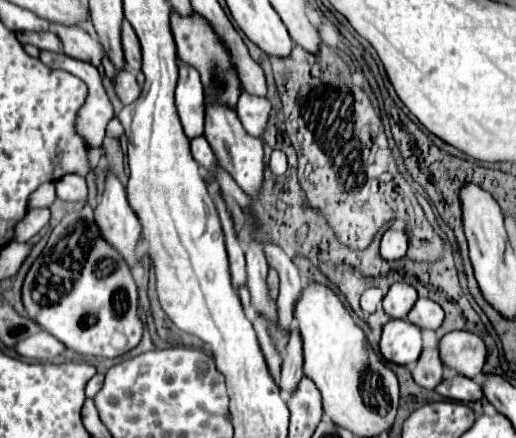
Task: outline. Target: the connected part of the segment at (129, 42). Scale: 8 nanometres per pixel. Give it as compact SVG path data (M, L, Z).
M123 20L123 52L125 52L125 60L127 66L135 72L141 70L141 46L139 46L139 38L135 34L135 30L131 28L131 24L127 20Z

